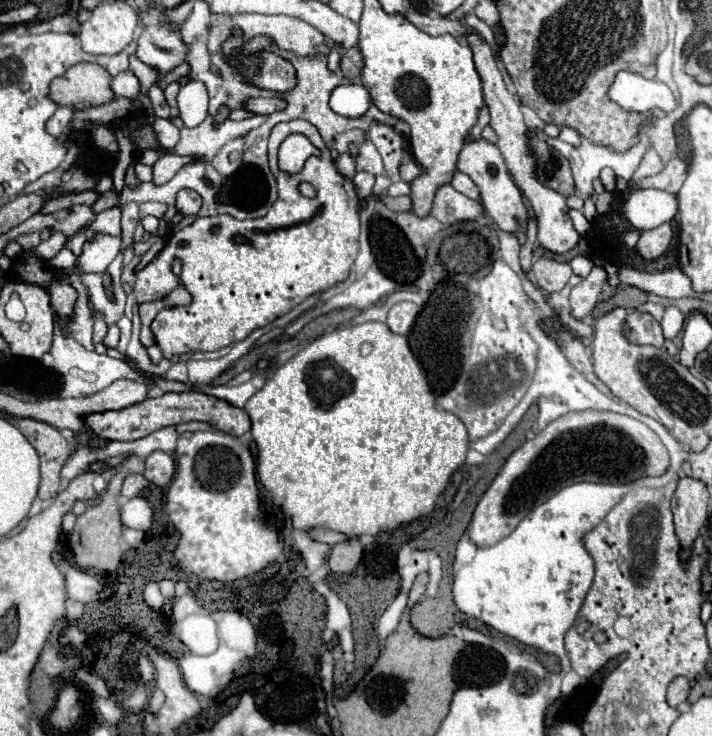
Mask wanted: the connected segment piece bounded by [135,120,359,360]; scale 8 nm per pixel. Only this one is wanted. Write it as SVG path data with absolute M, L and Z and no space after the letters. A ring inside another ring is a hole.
M307 120L277 124L269 138L269 166L277 181L278 199L274 204L279 204L279 224L275 224L275 208L271 208L263 220L267 220L267 228L279 230L247 230L245 222L241 224L227 214L197 218L193 224L175 232L167 246L143 270L139 270L135 282L137 304L147 300L153 302L169 294L177 284L183 284L193 298L189 306L161 310L151 322L155 342L167 360L185 354L189 348L219 350L223 346L241 342L253 330L271 324L305 298L325 292L333 284L347 280L359 250L359 198L351 180L337 172L317 128L307 124ZM293 132L307 136L311 144L321 150L321 156L311 156L301 172L287 174L277 168L277 150L279 144ZM311 172L315 172L315 176L309 176ZM304 181L317 190L317 200L321 202L321 210L317 214L315 198L309 200L297 192L299 182ZM175 258L183 262L183 272L179 276L171 272ZM229 304L235 308L225 308ZM191 312L195 320L191 320Z

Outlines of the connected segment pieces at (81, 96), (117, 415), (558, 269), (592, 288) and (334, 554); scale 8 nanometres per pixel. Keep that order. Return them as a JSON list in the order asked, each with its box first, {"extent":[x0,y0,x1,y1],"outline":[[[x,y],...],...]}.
[{"extent":[51,64,115,110],"outline":[[[75,64],[71,70],[67,70],[65,76],[51,82],[51,98],[61,106],[85,110],[85,108],[99,106],[99,104],[105,104],[105,102],[115,98],[111,88],[109,88],[109,82],[111,82],[111,76],[101,66],[97,66],[97,64]]]},{"extent":[83,392,251,440],"outline":[[[167,392],[159,398],[147,398],[139,404],[133,404],[133,406],[127,406],[121,410],[93,412],[93,414],[83,416],[85,428],[89,428],[95,436],[99,436],[103,440],[139,440],[159,428],[165,428],[171,424],[183,424],[183,422],[191,422],[191,420],[209,422],[231,436],[243,436],[251,428],[251,420],[245,410],[235,408],[227,402],[221,402],[203,392],[181,392],[181,394]]]},{"extent":[533,258,571,292],"outline":[[[539,258],[533,262],[533,274],[537,284],[547,292],[559,292],[571,278],[571,266],[567,262],[557,262],[551,258]]]},{"extent":[571,266,607,320],"outline":[[[593,266],[591,274],[583,278],[573,290],[571,290],[571,314],[579,320],[583,320],[591,310],[595,308],[599,294],[603,292],[603,286],[607,284],[607,272],[603,266]]]},{"extent":[327,540,363,574],"outline":[[[345,540],[335,544],[327,560],[331,572],[335,574],[353,572],[361,560],[361,554],[363,554],[363,546],[359,544],[359,540]]]}]

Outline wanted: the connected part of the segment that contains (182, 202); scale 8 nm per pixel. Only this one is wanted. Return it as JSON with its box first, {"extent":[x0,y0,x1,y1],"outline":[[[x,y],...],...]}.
{"extent":[177,190,201,216],"outline":[[[181,190],[177,194],[177,210],[185,216],[197,214],[201,208],[201,196],[195,190]]]}

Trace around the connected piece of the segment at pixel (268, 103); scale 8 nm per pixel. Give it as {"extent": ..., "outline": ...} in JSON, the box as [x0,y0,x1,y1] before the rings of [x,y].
{"extent":[243,98,285,116],"outline":[[[247,98],[243,108],[251,114],[261,114],[261,116],[267,116],[267,114],[273,114],[277,110],[283,110],[285,108],[285,100],[281,98]]]}

